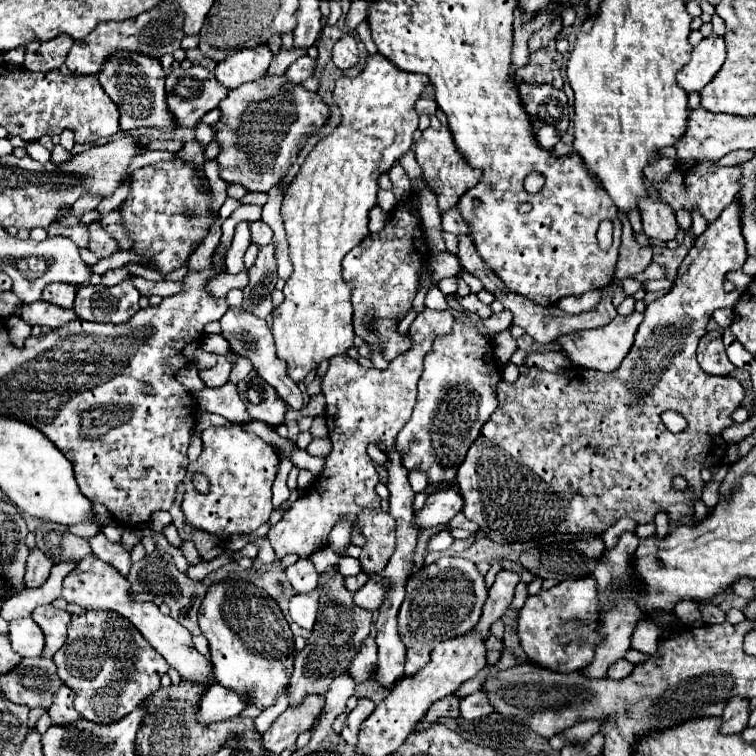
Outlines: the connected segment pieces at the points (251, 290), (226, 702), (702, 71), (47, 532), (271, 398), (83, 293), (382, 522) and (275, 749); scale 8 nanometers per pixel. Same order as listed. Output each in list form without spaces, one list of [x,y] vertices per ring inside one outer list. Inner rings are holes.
[[[273,243],[261,247],[257,261],[247,271],[247,275],[249,275],[249,283],[243,289],[245,297],[243,297],[241,307],[243,307],[243,311],[251,309],[251,313],[255,313],[257,317],[267,319],[273,311],[271,291],[275,289],[275,283],[277,283],[277,265],[275,265]]]
[[[213,683],[201,697],[201,703],[197,707],[197,719],[201,723],[215,723],[229,717],[239,715],[245,709],[243,697],[239,697],[231,689],[223,689],[223,685]]]
[[[709,35],[705,37],[699,45],[693,47],[691,61],[677,73],[679,85],[691,93],[691,91],[701,91],[721,69],[725,61],[725,51],[727,45],[723,37],[719,35]]]
[[[43,523],[37,531],[37,547],[55,563],[55,561],[83,561],[83,557],[91,557],[93,551],[89,543],[73,533],[67,527],[57,523]]]
[[[261,377],[241,381],[239,397],[243,397],[243,401],[247,403],[247,413],[251,419],[263,421],[271,427],[281,425],[285,419],[285,413],[289,409],[281,401],[281,397],[275,393],[275,389],[271,385],[267,385],[267,381],[263,381]]]
[[[123,281],[113,287],[87,285],[77,291],[73,311],[87,321],[117,325],[129,321],[141,309],[139,297],[139,291],[129,281]]]
[[[363,509],[359,513],[359,525],[367,539],[361,551],[361,569],[365,573],[377,573],[387,565],[395,551],[395,519],[383,511]]]
[[[309,695],[305,703],[301,703],[299,707],[289,707],[273,721],[271,729],[263,733],[261,737],[263,749],[267,749],[267,753],[271,755],[281,755],[281,751],[289,749],[295,743],[299,733],[311,729],[323,705],[325,705],[323,695]]]

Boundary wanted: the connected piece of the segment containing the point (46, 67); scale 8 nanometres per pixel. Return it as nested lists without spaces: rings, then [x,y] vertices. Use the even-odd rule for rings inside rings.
[[[65,33],[51,41],[31,41],[25,47],[23,67],[29,71],[53,71],[65,63],[65,57],[73,45],[73,39]]]

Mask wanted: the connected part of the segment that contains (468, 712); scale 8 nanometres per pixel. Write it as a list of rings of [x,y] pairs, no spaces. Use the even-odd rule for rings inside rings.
[[[477,691],[477,693],[473,693],[473,695],[467,695],[463,701],[461,701],[461,717],[463,719],[479,719],[479,717],[483,717],[483,715],[487,715],[487,713],[493,713],[493,709],[491,709],[491,703],[487,701],[487,695],[485,693],[481,693],[481,691]]]

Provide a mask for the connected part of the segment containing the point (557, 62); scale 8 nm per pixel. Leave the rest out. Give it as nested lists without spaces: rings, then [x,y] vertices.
[[[555,41],[529,57],[529,63],[517,69],[517,77],[525,83],[549,83],[563,87],[563,55],[555,49]]]

